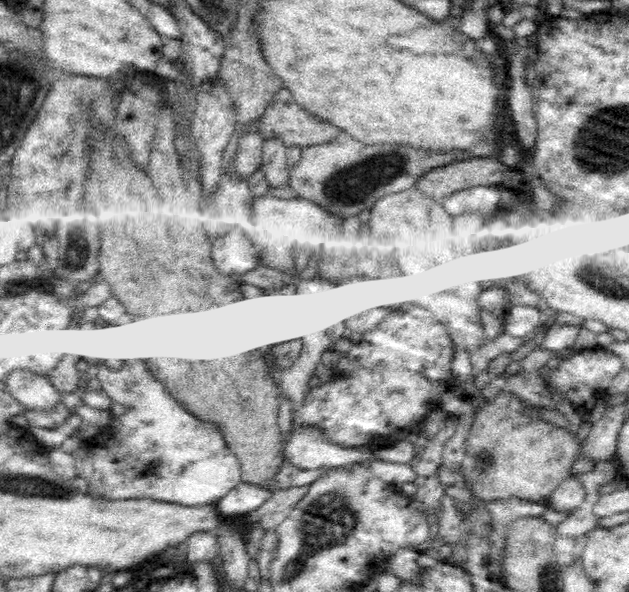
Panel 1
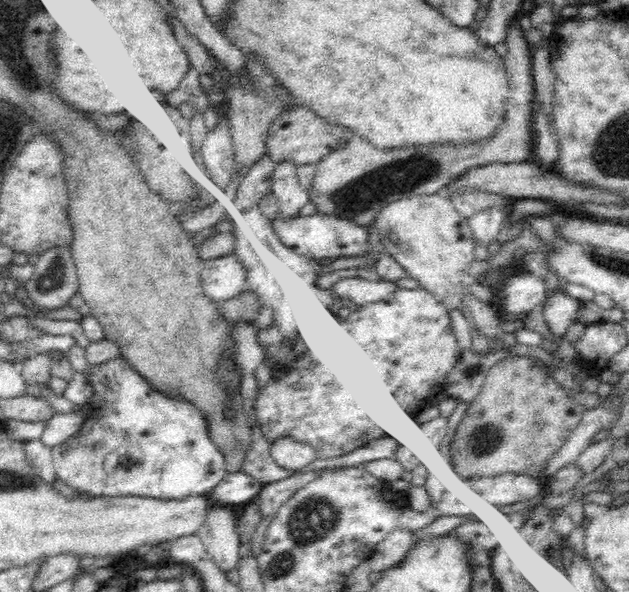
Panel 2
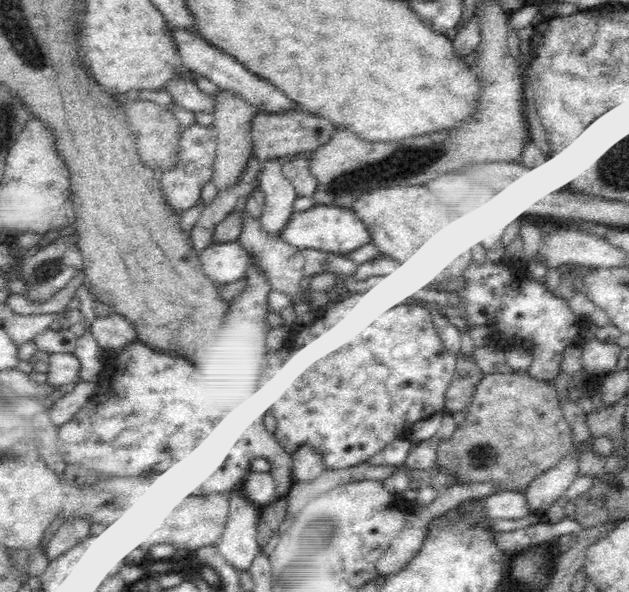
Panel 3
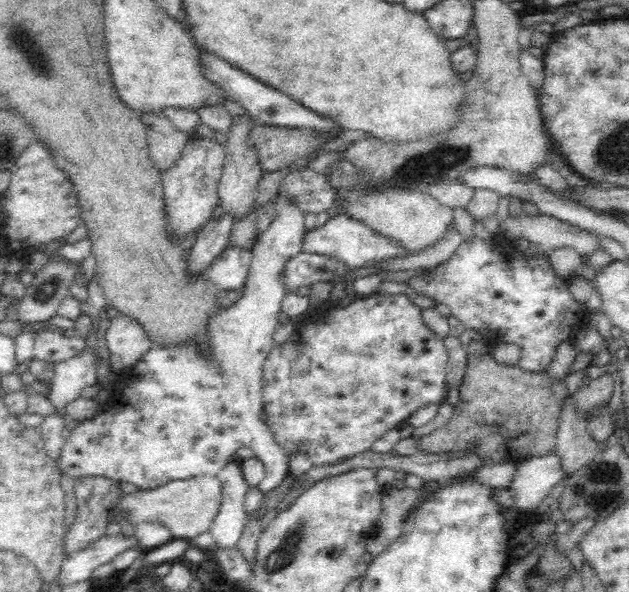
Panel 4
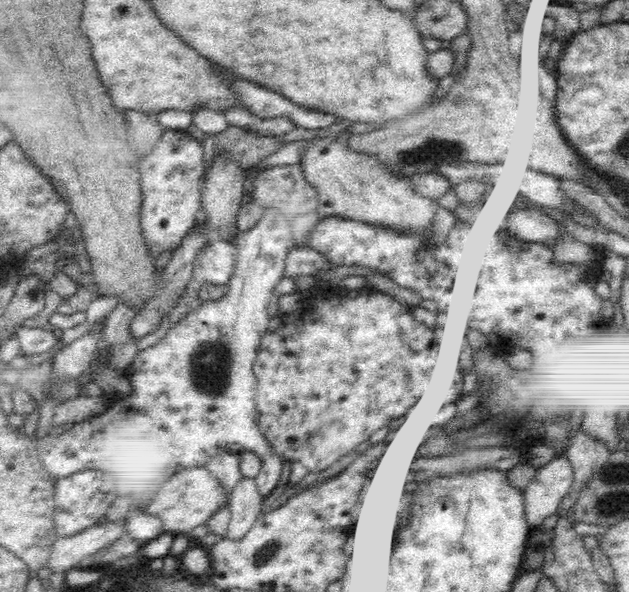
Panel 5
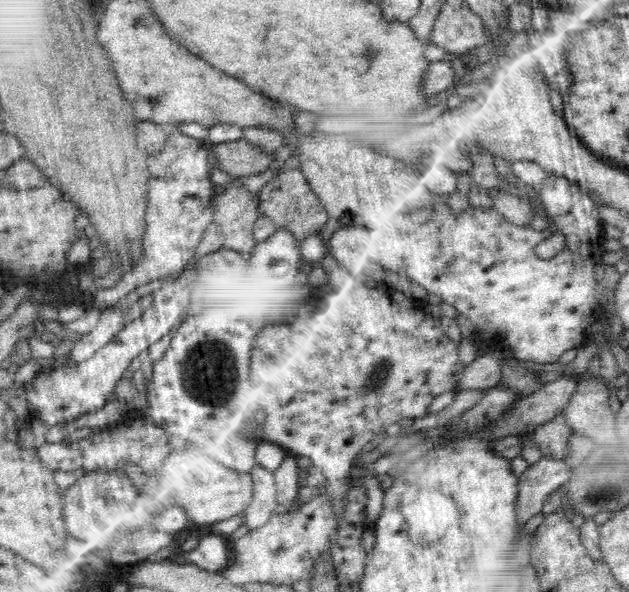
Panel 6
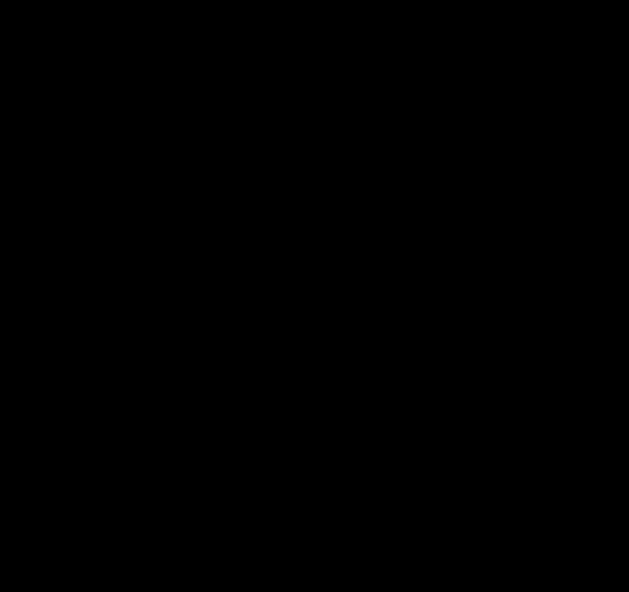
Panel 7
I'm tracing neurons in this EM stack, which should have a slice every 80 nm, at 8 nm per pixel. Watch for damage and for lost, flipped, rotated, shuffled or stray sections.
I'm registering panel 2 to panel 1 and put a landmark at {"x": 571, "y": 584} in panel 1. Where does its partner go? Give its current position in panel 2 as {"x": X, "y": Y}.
{"x": 573, "y": 561}

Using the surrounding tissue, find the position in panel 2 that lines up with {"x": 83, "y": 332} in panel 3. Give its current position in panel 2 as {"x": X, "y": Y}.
{"x": 78, "y": 353}

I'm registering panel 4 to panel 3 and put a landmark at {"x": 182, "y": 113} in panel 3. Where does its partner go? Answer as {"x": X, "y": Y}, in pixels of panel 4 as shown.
{"x": 192, "y": 124}

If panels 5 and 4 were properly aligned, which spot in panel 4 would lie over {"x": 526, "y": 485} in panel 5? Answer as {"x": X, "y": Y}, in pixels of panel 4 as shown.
{"x": 511, "y": 481}

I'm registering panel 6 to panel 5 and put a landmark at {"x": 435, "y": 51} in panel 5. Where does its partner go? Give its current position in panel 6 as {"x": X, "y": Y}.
{"x": 444, "y": 60}

